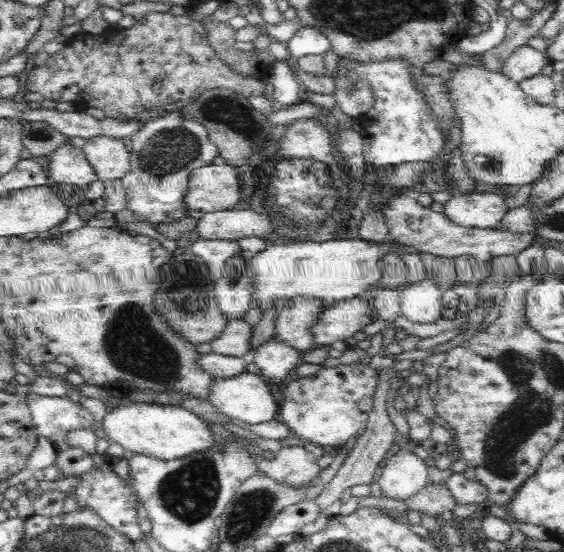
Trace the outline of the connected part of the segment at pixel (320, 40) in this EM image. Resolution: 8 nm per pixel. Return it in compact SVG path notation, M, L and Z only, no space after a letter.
M304 26L297 30L286 45L289 59L292 61L305 55L323 55L332 50L331 41L321 31L311 26Z

